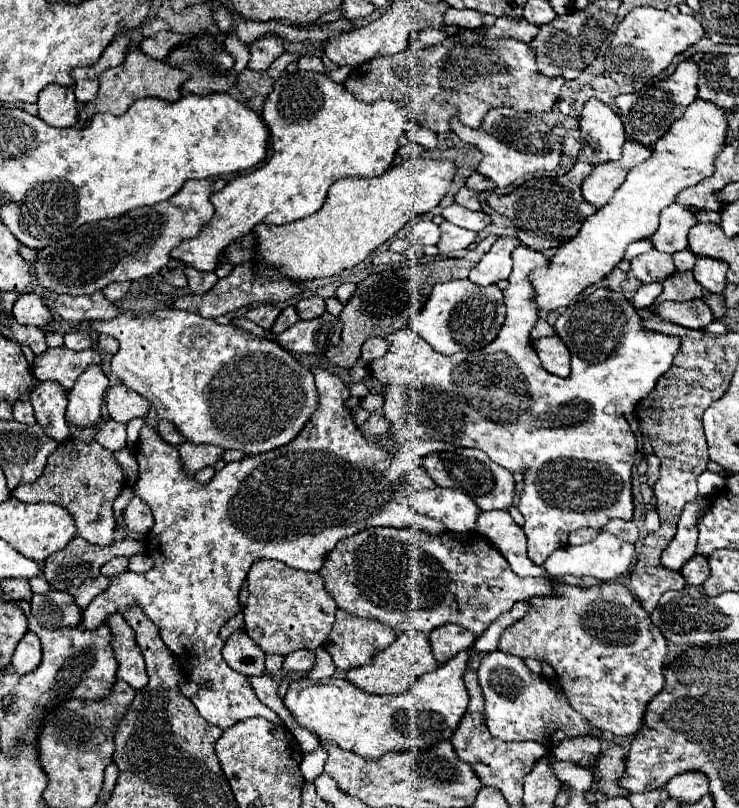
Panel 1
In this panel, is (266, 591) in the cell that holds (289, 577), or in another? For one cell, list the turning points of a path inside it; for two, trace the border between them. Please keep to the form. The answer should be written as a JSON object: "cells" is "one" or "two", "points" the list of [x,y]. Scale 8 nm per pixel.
{"cells":"one","points":[[281,588]]}

